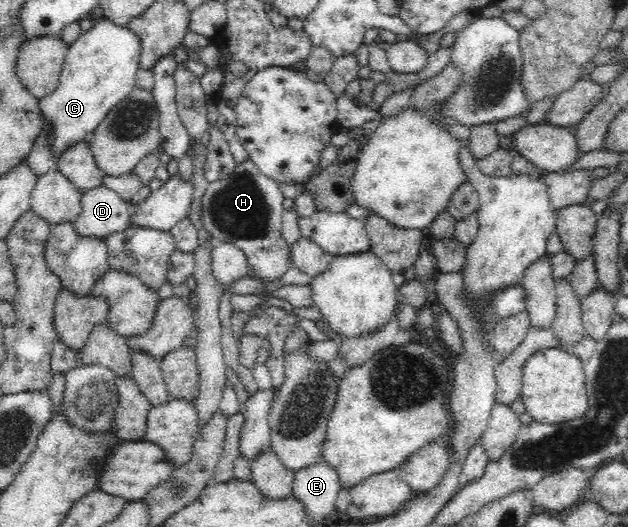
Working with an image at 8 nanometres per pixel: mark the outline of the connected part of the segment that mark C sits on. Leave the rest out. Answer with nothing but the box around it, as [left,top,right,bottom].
[39,16,141,157]

